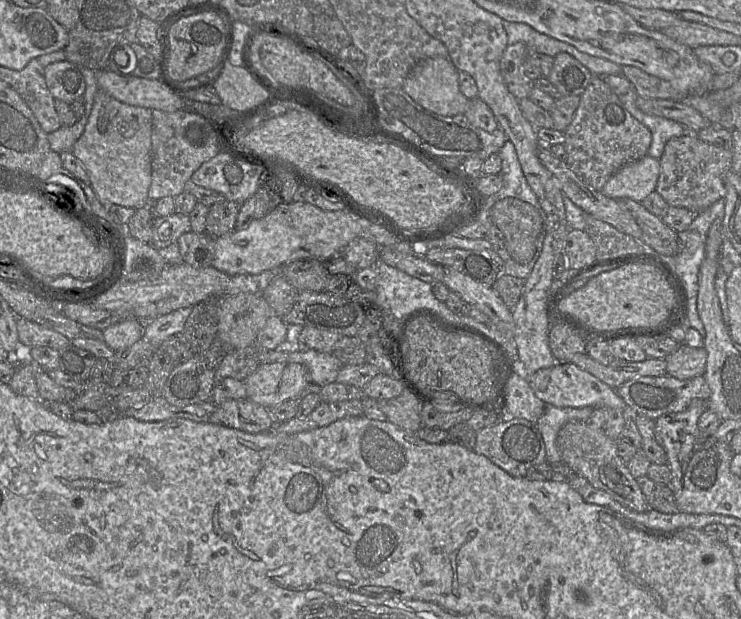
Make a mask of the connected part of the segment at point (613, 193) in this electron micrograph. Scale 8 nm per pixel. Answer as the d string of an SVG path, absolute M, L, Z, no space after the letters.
M649 156L622 166L600 191L612 199L630 198L642 202L656 190L660 175L660 160Z

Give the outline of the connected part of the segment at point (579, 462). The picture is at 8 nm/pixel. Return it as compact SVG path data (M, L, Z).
M571 421L558 432L557 447L565 463L576 475L584 477L593 487L607 492L623 507L638 513L651 510L644 494L617 453L618 441L610 439L603 429L586 422Z

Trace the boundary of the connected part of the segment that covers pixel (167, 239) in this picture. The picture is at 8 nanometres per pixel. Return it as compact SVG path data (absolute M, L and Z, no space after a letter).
M173 213L153 220L152 237L150 243L155 249L166 248L183 233L191 232L189 215Z

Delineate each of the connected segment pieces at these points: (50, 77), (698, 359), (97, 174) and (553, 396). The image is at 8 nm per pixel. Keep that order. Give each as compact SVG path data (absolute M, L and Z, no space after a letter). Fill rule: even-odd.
M65 60L55 62L44 68L44 78L55 100L72 104L84 96L86 82L80 68Z
M680 344L673 354L665 358L667 374L679 380L688 380L704 376L707 362L707 351L704 347L691 347Z
M98 90L85 130L71 152L82 163L90 186L104 206L120 205L135 210L148 201L151 184L152 111L122 103Z
M556 362L549 368L542 368L527 376L530 387L545 404L559 408L605 408L627 411L624 400L611 388L591 373L581 369L571 362Z

